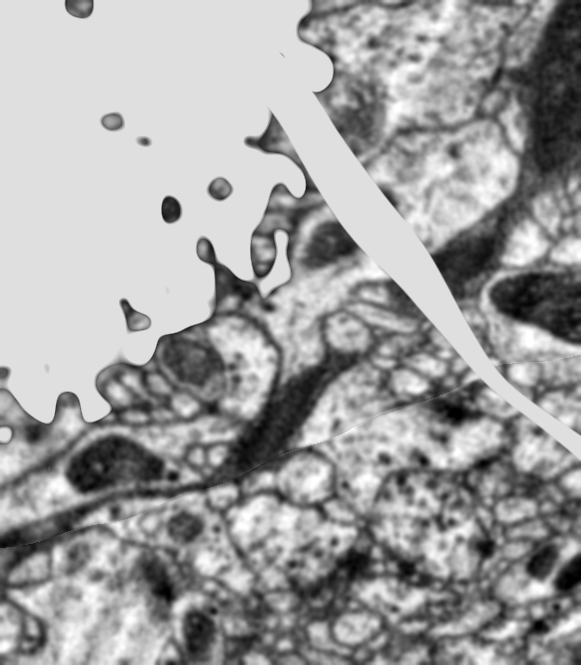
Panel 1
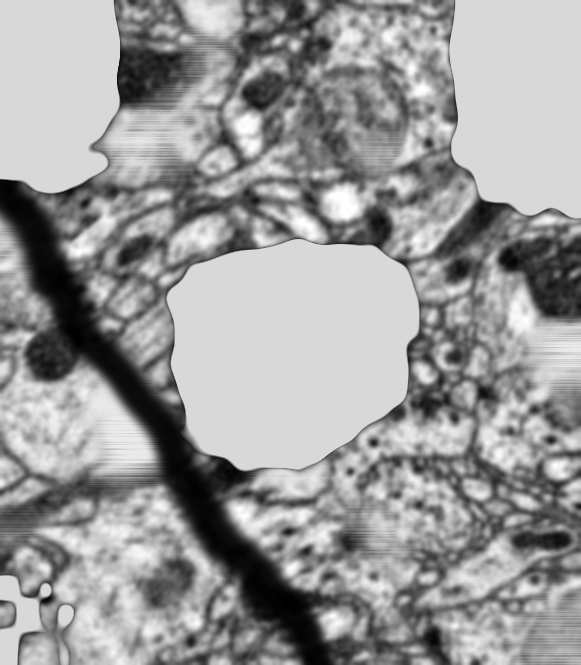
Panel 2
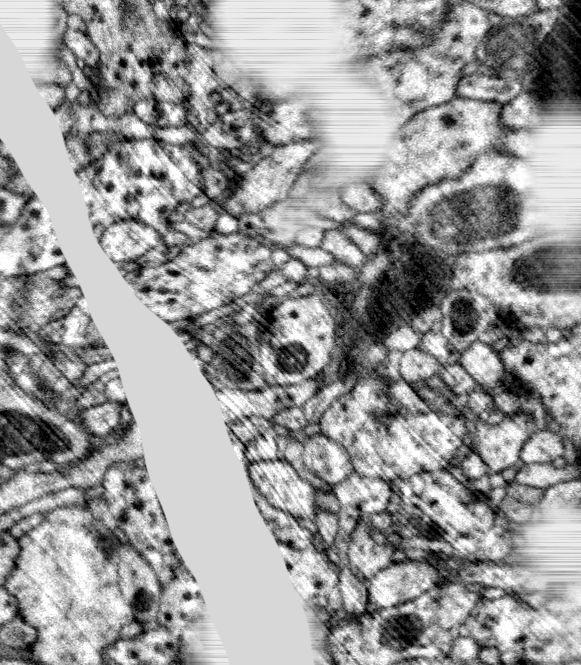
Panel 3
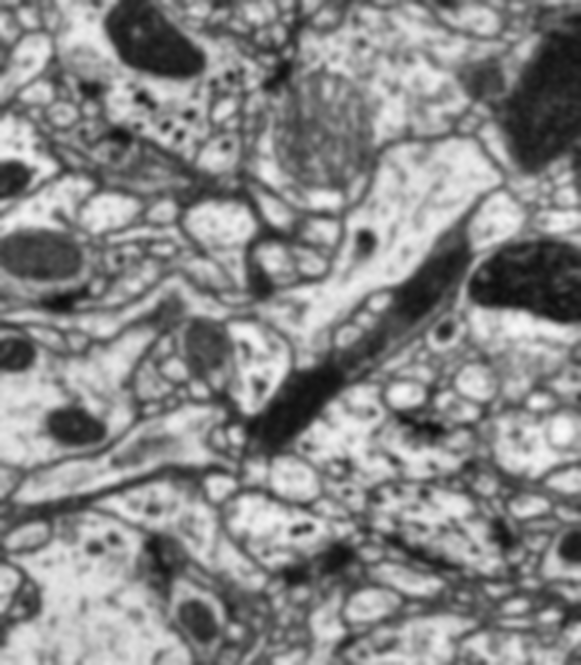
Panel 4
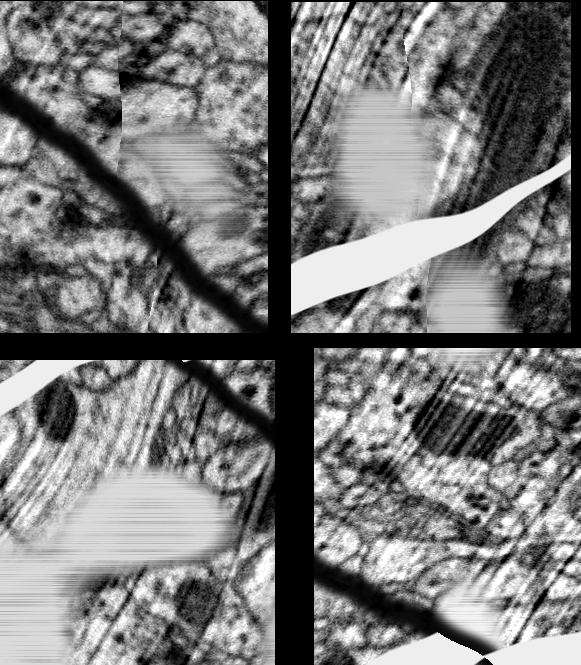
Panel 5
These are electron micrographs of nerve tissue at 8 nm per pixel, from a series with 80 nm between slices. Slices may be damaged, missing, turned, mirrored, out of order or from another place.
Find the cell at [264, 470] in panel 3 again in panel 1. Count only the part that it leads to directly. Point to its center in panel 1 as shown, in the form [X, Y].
[295, 549]

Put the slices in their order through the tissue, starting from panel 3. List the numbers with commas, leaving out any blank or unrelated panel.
3, 4, 1, 5, 2

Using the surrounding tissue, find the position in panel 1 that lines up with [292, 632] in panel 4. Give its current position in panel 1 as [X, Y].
[283, 635]

